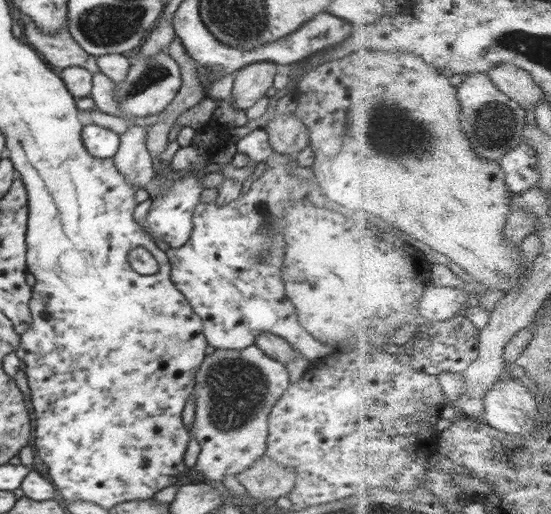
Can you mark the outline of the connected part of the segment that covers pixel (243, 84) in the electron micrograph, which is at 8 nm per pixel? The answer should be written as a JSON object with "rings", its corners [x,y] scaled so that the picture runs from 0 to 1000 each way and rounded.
{"rings":[[[472,119],[454,123],[425,138],[425,163],[419,187],[432,214],[446,216],[454,206],[479,189],[490,171],[501,144],[501,123]]]}

